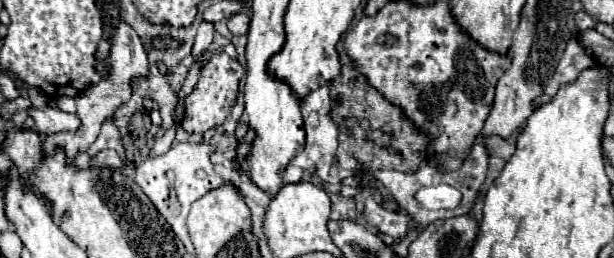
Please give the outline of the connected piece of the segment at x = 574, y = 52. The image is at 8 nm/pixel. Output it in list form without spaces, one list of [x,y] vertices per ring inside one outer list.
[[[574,36],[574,38],[568,42],[568,46],[566,46],[566,50],[564,50],[564,56],[562,56],[562,60],[558,62],[558,68],[556,68],[554,76],[550,78],[544,94],[534,102],[534,106],[538,108],[540,104],[550,102],[552,96],[558,92],[560,84],[574,82],[584,68],[590,68],[590,66],[594,66],[594,64],[596,64],[594,58],[582,48],[582,44],[578,42],[578,36]]]

